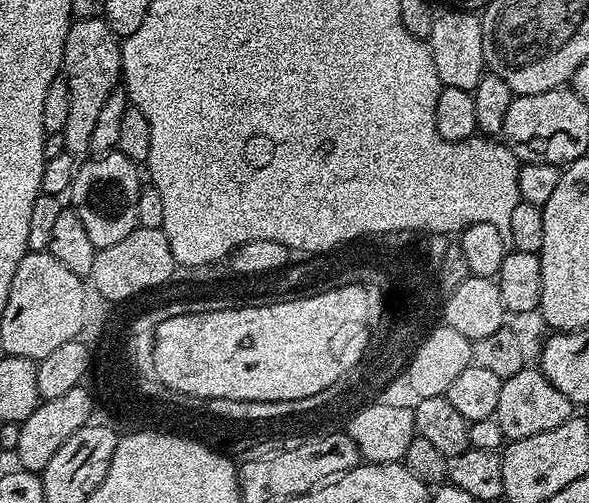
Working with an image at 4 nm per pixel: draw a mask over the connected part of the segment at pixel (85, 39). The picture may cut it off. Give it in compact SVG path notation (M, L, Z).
M104 18L79 19L69 24L67 41L63 49L63 77L71 93L71 102L67 104L67 125L62 129L65 149L74 157L89 155L91 132L95 130L95 121L107 97L118 90L121 79L121 43L118 36L105 23Z

